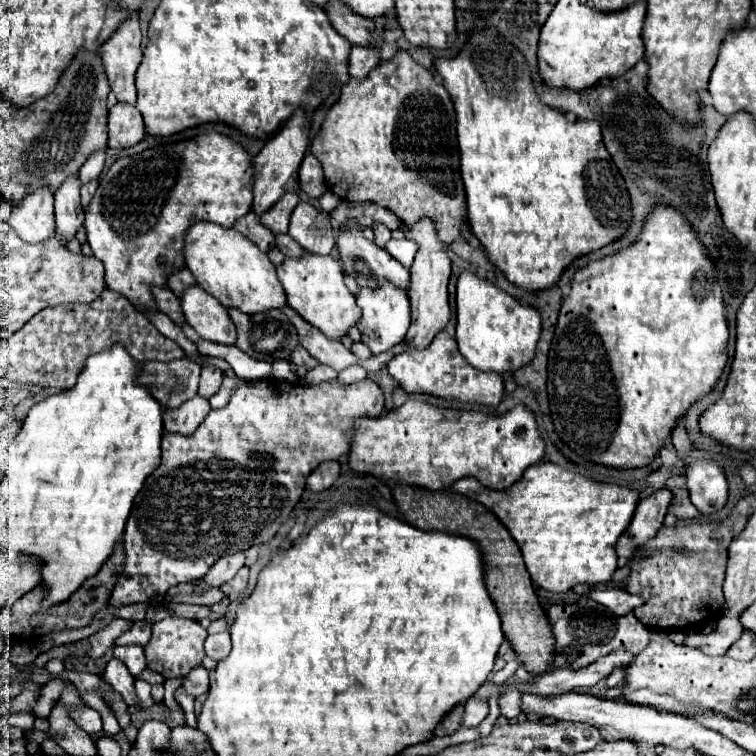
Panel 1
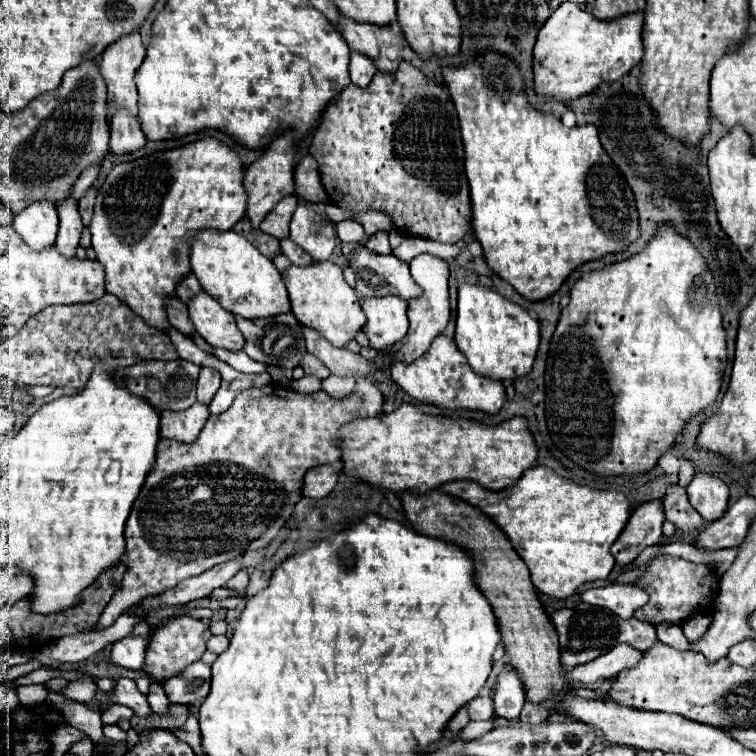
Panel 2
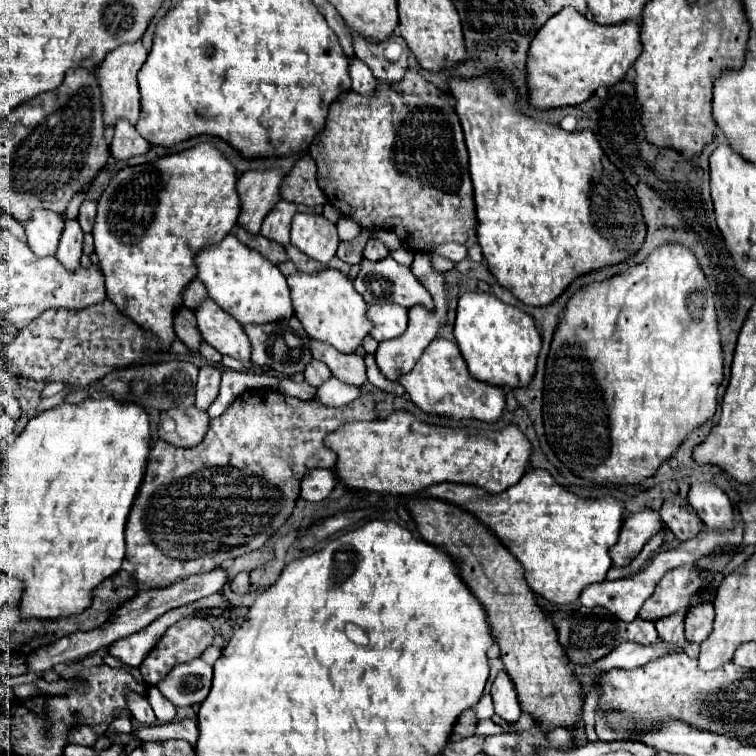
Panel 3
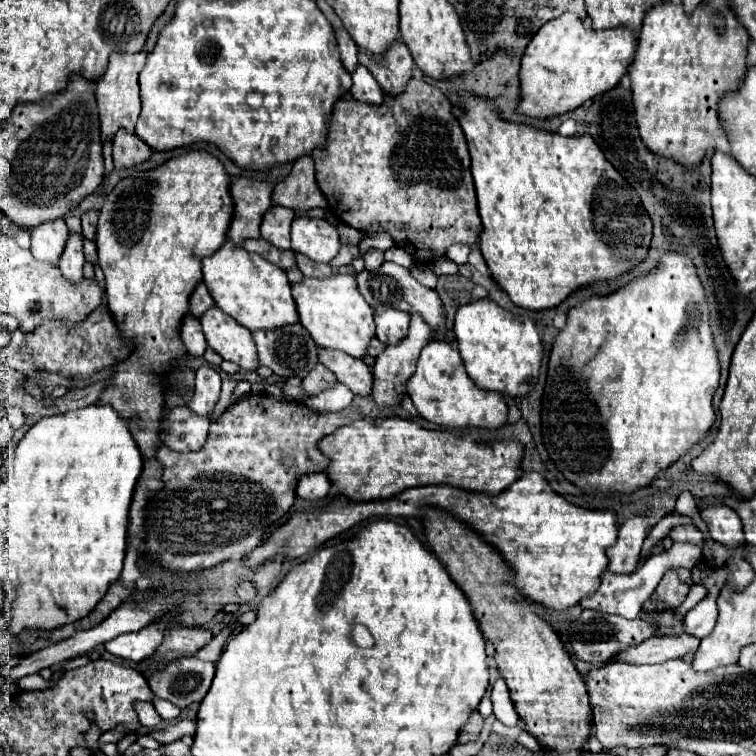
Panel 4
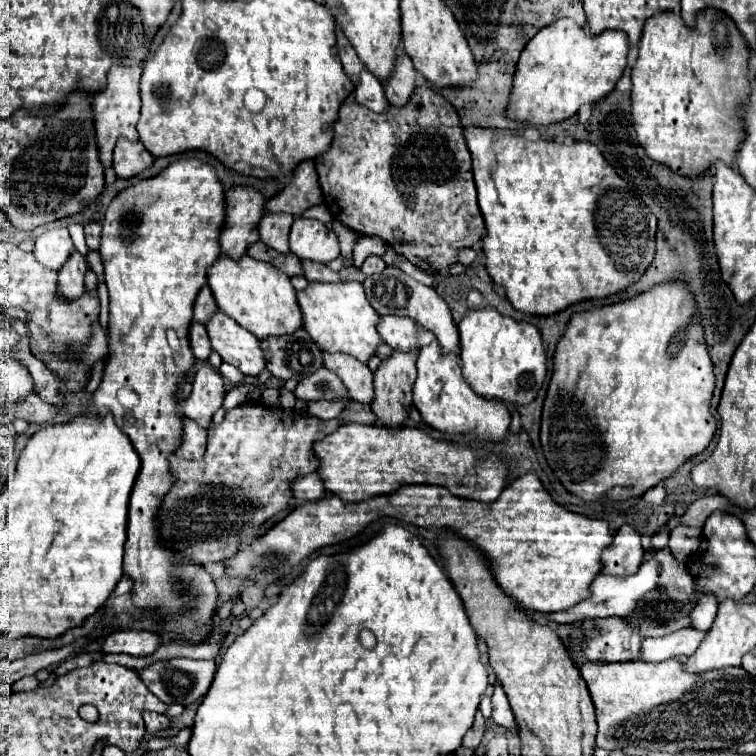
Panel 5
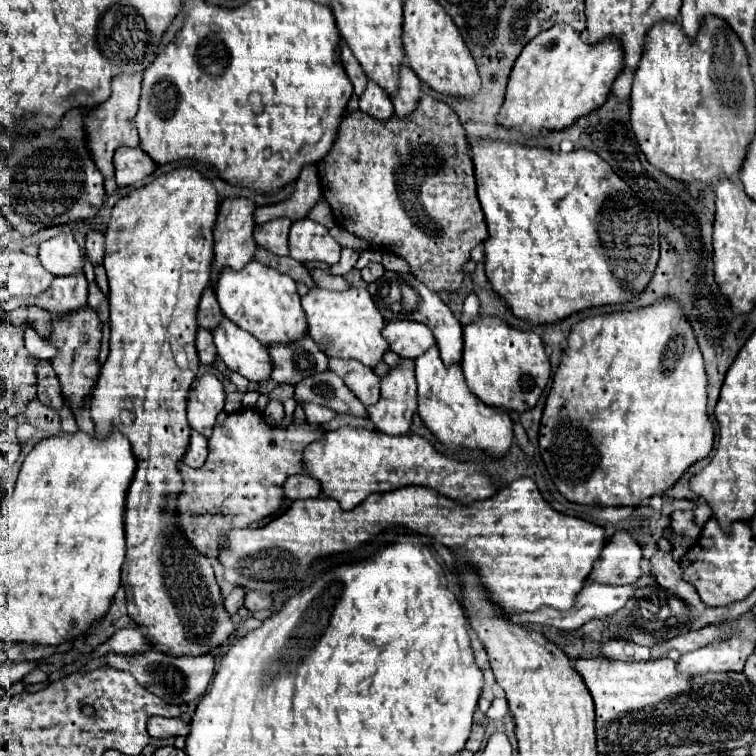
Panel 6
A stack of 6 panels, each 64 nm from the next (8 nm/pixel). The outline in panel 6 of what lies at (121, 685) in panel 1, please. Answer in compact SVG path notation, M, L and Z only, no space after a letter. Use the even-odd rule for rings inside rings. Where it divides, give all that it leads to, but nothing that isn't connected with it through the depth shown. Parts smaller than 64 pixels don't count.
M150 716L148 718L148 734L154 738L166 736L186 736L188 728L180 718L164 718L164 716Z

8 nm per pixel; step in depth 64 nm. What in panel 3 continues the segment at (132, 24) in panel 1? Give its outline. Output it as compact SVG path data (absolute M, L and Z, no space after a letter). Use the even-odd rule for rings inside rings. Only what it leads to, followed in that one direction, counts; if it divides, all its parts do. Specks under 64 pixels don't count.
M142 42L122 44L122 46L114 48L112 52L108 52L104 62L96 68L96 76L100 78L100 88L102 88L106 126L114 124L118 118L128 118L132 124L136 124L138 114L140 114L140 94L138 94L136 74L142 68L142 64L146 62L146 56L148 56L148 50L142 46Z

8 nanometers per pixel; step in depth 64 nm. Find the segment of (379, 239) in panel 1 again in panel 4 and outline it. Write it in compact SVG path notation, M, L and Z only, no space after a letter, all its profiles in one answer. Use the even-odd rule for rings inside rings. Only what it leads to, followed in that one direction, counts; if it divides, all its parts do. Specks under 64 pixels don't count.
M370 248L368 252L362 254L362 258L364 258L364 266L366 266L368 270L376 270L376 268L380 268L380 264L384 262L384 252L378 250L378 248Z

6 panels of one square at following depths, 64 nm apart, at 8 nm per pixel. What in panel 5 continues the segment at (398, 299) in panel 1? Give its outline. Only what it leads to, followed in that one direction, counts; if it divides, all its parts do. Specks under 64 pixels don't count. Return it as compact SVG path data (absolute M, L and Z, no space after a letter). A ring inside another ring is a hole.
M394 314L380 316L378 334L392 350L408 350L412 342L416 342L416 348L422 348L436 338L432 332L424 328L418 330L416 320L408 316L394 316Z

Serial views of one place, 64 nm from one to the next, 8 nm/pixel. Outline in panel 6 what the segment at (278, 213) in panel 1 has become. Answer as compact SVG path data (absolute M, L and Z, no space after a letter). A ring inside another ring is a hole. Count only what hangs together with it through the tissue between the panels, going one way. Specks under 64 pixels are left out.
M274 218L266 224L256 226L254 238L258 246L264 246L266 250L278 254L278 256L288 256L288 230L290 230L290 220L288 218Z

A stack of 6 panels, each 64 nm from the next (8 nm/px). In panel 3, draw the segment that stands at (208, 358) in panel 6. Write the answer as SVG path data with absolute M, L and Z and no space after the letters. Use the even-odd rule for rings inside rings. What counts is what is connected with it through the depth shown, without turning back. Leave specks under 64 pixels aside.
M180 306L174 314L174 330L176 330L176 336L190 348L190 350L198 350L200 346L200 332L198 332L198 326L196 326L196 318L194 318L194 312L188 310L186 306Z

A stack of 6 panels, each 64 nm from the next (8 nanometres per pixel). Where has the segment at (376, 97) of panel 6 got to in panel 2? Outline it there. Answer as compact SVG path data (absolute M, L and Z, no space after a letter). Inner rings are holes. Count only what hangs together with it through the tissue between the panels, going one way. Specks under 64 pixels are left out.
M360 52L350 54L350 78L354 84L368 86L368 82L372 80L372 76L376 72L378 70L376 70L376 64L372 58L368 58L366 54L360 54Z

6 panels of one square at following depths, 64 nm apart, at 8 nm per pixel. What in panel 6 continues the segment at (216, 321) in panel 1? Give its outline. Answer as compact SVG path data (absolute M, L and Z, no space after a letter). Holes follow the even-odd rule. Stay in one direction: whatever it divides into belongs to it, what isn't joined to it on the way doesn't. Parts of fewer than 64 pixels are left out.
M226 316L212 330L212 338L218 350L218 356L230 370L240 372L244 378L262 382L270 378L272 364L264 344L260 344L250 332L238 328Z

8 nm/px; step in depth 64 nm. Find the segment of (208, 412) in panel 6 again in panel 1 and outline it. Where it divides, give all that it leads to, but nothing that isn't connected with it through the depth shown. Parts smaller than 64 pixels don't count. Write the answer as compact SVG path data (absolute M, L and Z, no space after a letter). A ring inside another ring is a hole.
M204 366L202 368L202 376L200 376L200 390L198 394L204 398L210 398L212 394L216 394L222 386L224 380L224 372L216 366Z

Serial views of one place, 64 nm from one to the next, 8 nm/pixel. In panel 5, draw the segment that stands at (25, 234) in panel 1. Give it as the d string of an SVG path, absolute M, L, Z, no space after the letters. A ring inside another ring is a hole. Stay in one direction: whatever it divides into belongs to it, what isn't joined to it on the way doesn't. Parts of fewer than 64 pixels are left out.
M54 228L40 236L36 236L34 256L40 264L52 270L60 270L60 266L68 260L68 254L74 250L70 234L66 228Z

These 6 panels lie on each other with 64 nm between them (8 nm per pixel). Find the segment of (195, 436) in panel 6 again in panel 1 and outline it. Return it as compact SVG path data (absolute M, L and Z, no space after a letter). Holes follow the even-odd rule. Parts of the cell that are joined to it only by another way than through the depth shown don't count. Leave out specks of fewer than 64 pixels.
M198 394L178 408L164 410L164 430L192 434L192 430L196 430L196 426L200 426L200 422L206 418L208 410L210 410L208 400Z

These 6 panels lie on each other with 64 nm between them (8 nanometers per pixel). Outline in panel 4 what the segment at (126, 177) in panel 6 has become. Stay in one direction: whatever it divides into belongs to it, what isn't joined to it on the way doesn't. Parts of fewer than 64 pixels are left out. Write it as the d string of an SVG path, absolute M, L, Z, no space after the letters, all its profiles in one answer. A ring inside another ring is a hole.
M118 130L114 136L114 166L116 168L128 168L132 164L148 160L152 154L152 148L140 140L136 134L130 134L126 130Z

